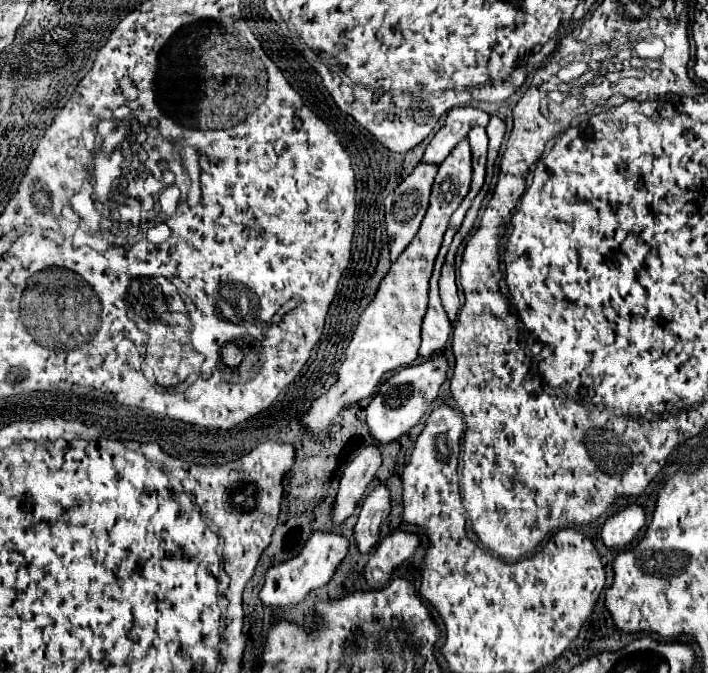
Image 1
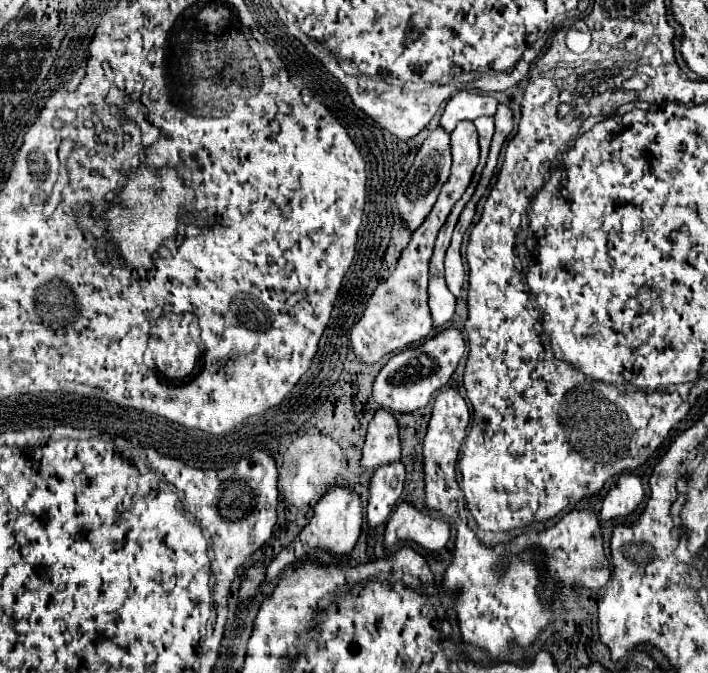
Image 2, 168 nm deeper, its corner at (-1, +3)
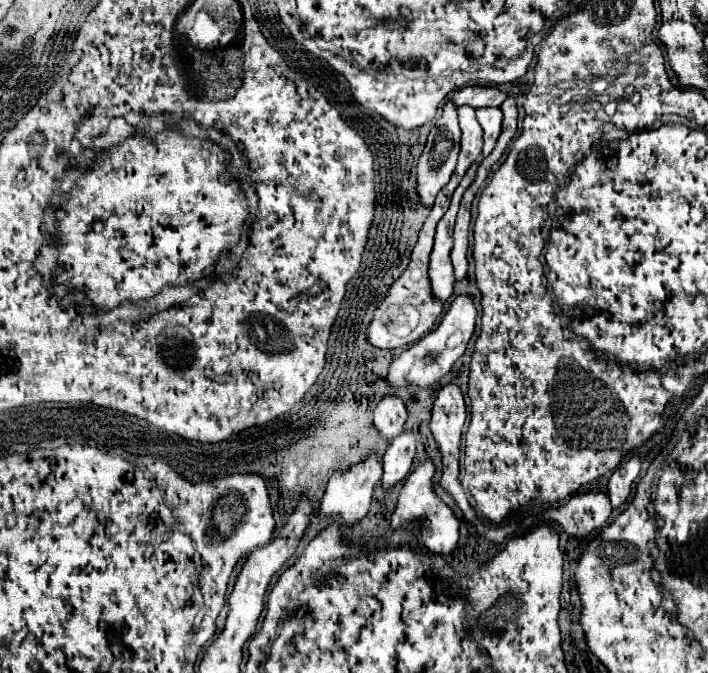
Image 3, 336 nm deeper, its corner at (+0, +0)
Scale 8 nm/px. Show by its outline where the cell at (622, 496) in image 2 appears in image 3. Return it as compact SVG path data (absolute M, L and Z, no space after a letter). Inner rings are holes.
M637 455L619 463L619 467L609 477L609 485L607 485L613 507L621 507L627 501L627 497L631 493L631 485L637 479L637 475L639 475L639 457Z

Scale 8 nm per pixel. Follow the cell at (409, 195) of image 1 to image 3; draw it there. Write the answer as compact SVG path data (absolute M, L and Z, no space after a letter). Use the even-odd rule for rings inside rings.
M449 99L443 107L443 115L437 119L435 127L431 129L429 137L427 137L427 145L423 149L423 155L419 159L419 197L423 201L423 205L433 205L437 193L449 183L451 173L455 171L457 165L457 155L459 155L459 139L461 139L461 129L459 129L459 121L457 121L457 107L453 105L453 101Z

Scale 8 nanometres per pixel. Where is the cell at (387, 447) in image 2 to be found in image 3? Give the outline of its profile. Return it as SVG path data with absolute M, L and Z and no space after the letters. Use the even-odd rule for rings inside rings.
M397 395L383 397L375 407L375 427L387 441L403 433L405 421L407 421L407 409L403 399Z

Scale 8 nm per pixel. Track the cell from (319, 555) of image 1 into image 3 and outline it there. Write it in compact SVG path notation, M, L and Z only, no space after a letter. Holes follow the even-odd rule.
M377 453L367 455L359 463L351 465L347 471L333 473L333 477L327 483L325 495L321 499L319 515L321 517L331 517L331 519L343 519L345 523L355 523L355 521L363 519L367 515L367 511L369 511L373 489L379 483L381 475L383 475L383 461L381 461L381 457Z

